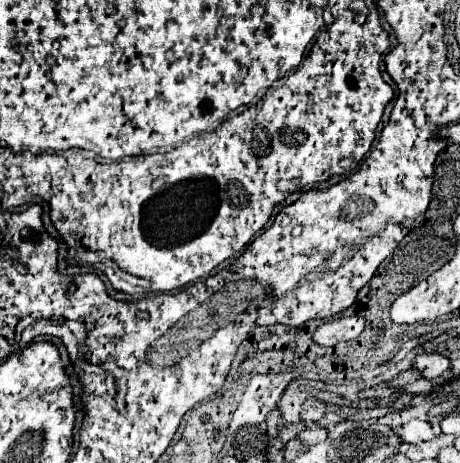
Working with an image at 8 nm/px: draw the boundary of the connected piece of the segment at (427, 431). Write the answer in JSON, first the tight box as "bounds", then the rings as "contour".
{"bounds":[397,419,435,443],"contour":[[[413,419],[413,421],[405,423],[403,427],[399,427],[397,437],[401,439],[401,443],[423,443],[423,441],[433,439],[435,433],[427,421]]]}

